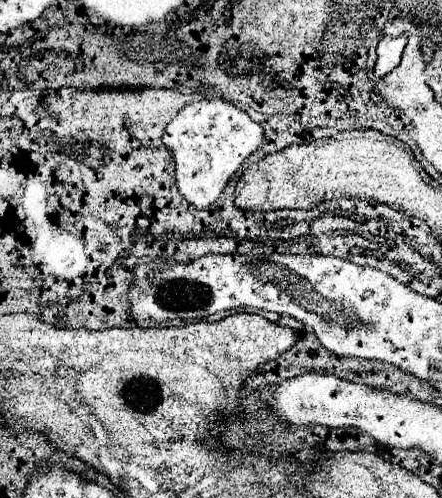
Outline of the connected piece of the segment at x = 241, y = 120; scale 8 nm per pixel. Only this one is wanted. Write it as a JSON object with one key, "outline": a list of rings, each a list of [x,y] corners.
{"outline":[[[221,99],[185,105],[163,133],[163,143],[175,159],[179,193],[193,205],[211,205],[217,201],[231,175],[261,147],[263,139],[263,129],[245,111]]]}

